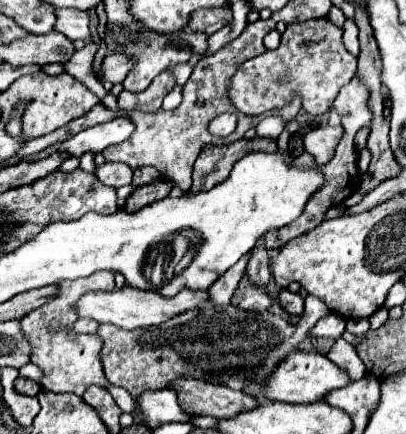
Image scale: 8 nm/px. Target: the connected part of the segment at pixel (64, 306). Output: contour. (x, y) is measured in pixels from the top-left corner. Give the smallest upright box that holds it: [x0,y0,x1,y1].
[21,271,135,413]

